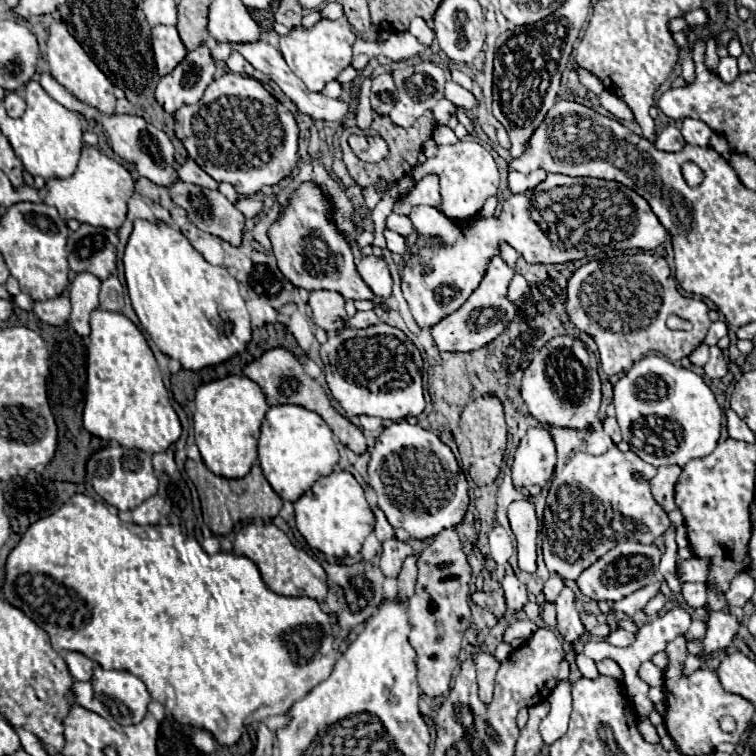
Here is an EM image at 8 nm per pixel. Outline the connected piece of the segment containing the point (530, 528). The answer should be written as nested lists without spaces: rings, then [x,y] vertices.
[[[517,500],[509,506],[507,518],[511,530],[517,538],[517,554],[519,554],[519,568],[525,572],[535,572],[535,550],[537,550],[537,536],[539,536],[539,520],[535,516],[535,506],[529,500]]]

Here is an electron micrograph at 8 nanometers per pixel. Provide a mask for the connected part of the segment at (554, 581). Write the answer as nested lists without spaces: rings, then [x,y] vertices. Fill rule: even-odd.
[[[551,574],[549,580],[545,582],[545,588],[543,588],[545,600],[553,602],[557,598],[557,594],[561,592],[561,588],[563,588],[563,578],[559,578],[559,574]]]

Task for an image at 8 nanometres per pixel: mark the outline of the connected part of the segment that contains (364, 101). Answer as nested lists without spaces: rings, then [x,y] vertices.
[[[363,80],[363,84],[361,84],[361,94],[359,94],[359,106],[357,106],[357,126],[361,128],[361,130],[367,130],[369,126],[371,126],[371,122],[373,122],[373,108],[371,108],[371,104],[369,104],[369,94],[371,94],[372,81]]]

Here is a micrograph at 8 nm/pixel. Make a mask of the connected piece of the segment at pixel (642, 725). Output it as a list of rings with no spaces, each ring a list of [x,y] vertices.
[[[641,716],[639,722],[637,722],[637,726],[639,726],[639,732],[643,734],[643,738],[645,738],[647,742],[653,742],[653,744],[659,742],[659,736],[657,736],[657,732],[655,732],[655,726],[649,722],[647,716]]]

